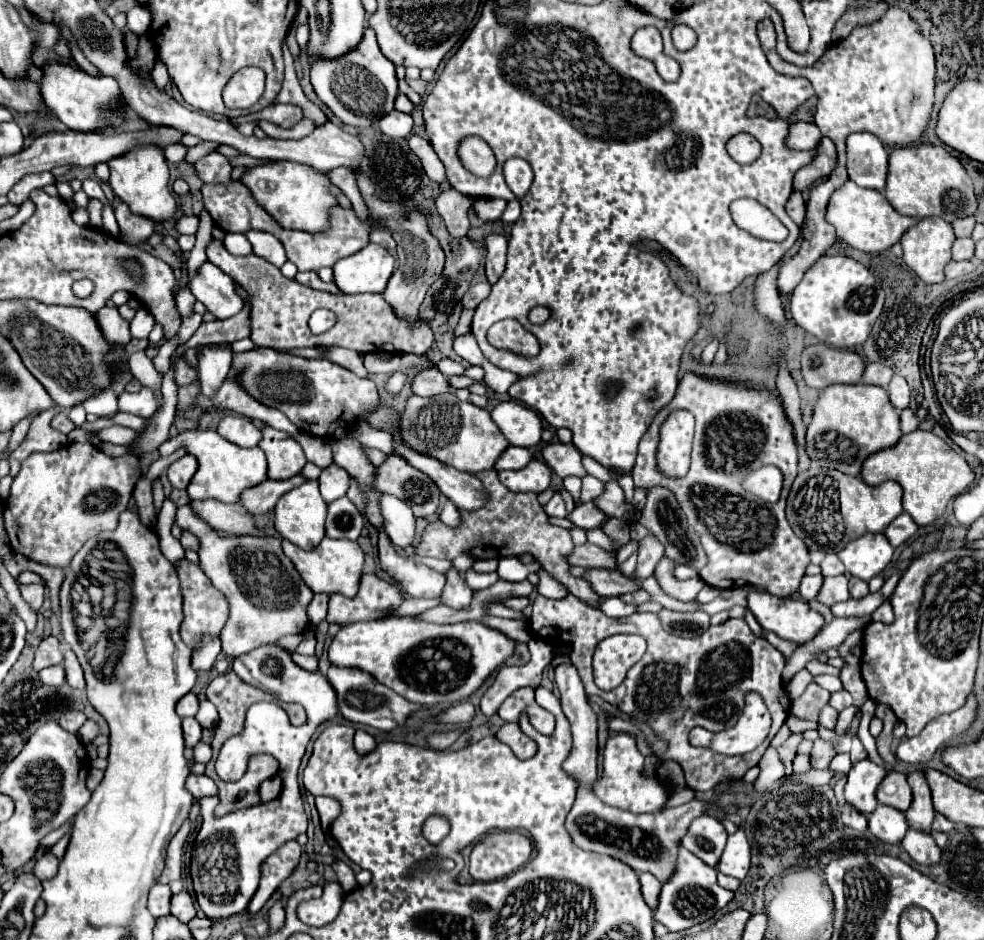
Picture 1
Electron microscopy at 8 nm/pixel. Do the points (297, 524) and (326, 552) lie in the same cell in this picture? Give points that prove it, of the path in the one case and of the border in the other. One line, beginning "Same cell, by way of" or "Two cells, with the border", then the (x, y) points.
Two cells, with the border (281, 539), (290, 540), (292, 544), (296, 544), (302, 550), (314, 550), (327, 537)

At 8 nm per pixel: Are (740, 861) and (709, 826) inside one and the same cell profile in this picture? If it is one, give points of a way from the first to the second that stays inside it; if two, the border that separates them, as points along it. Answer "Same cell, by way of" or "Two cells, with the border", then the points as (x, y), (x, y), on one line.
Two cells, with the border (717, 869), (718, 864), (720, 863), (720, 858), (724, 853), (729, 835)

